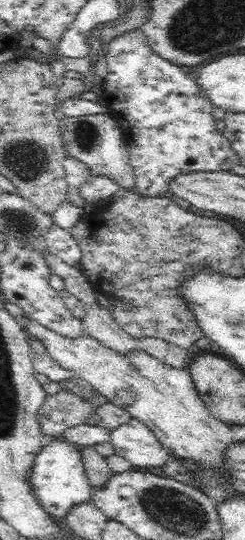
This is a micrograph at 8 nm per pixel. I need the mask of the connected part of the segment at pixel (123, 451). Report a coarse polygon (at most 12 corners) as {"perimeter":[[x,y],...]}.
{"perimeter":[[135,417],[110,430],[115,454],[156,472],[170,457]]}

